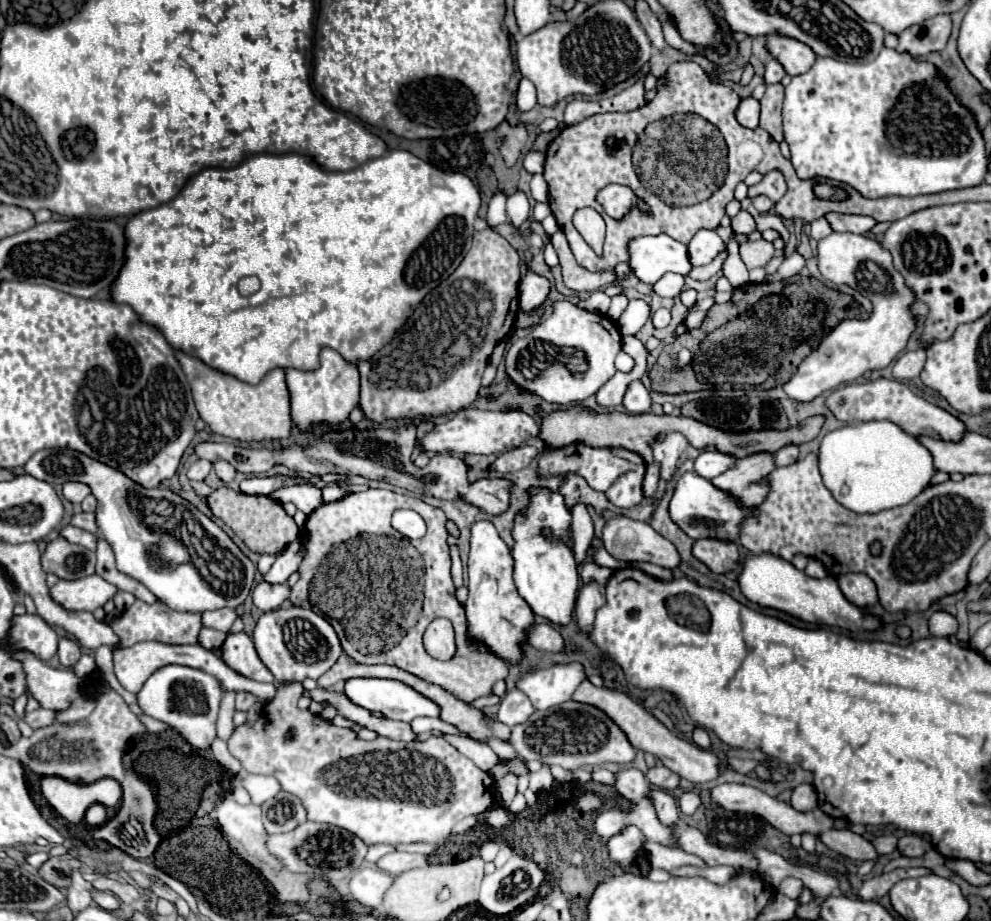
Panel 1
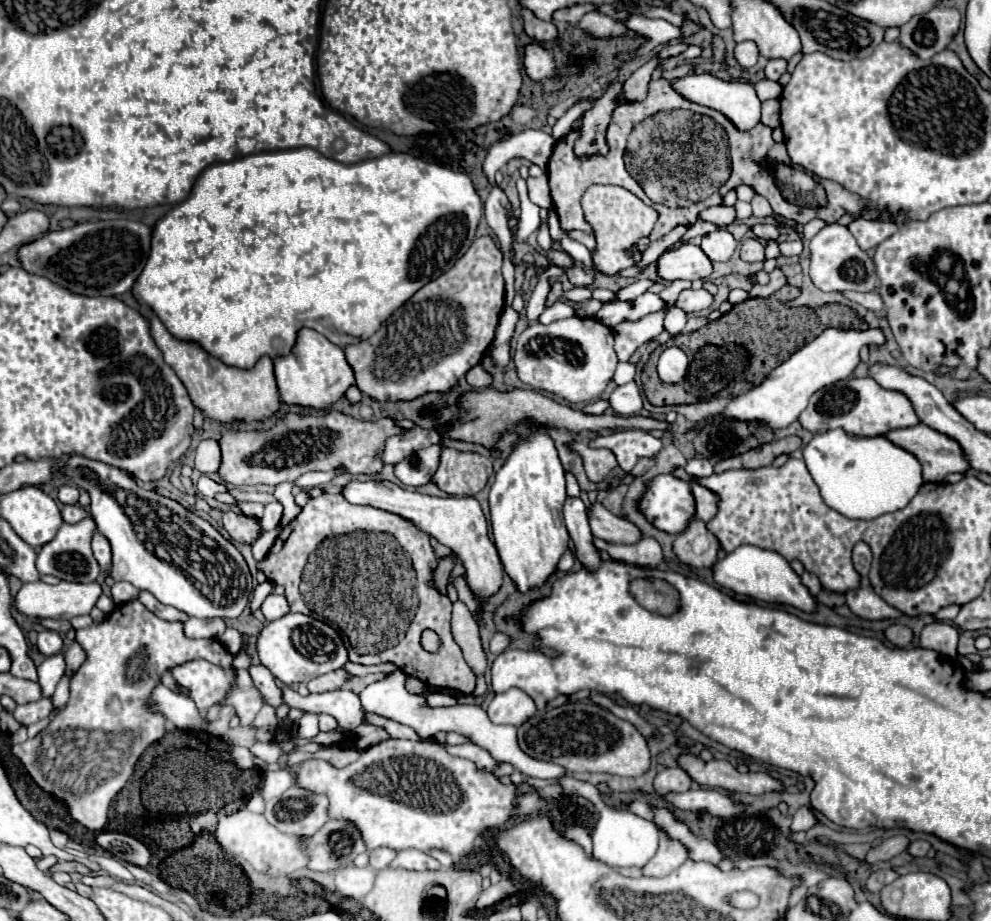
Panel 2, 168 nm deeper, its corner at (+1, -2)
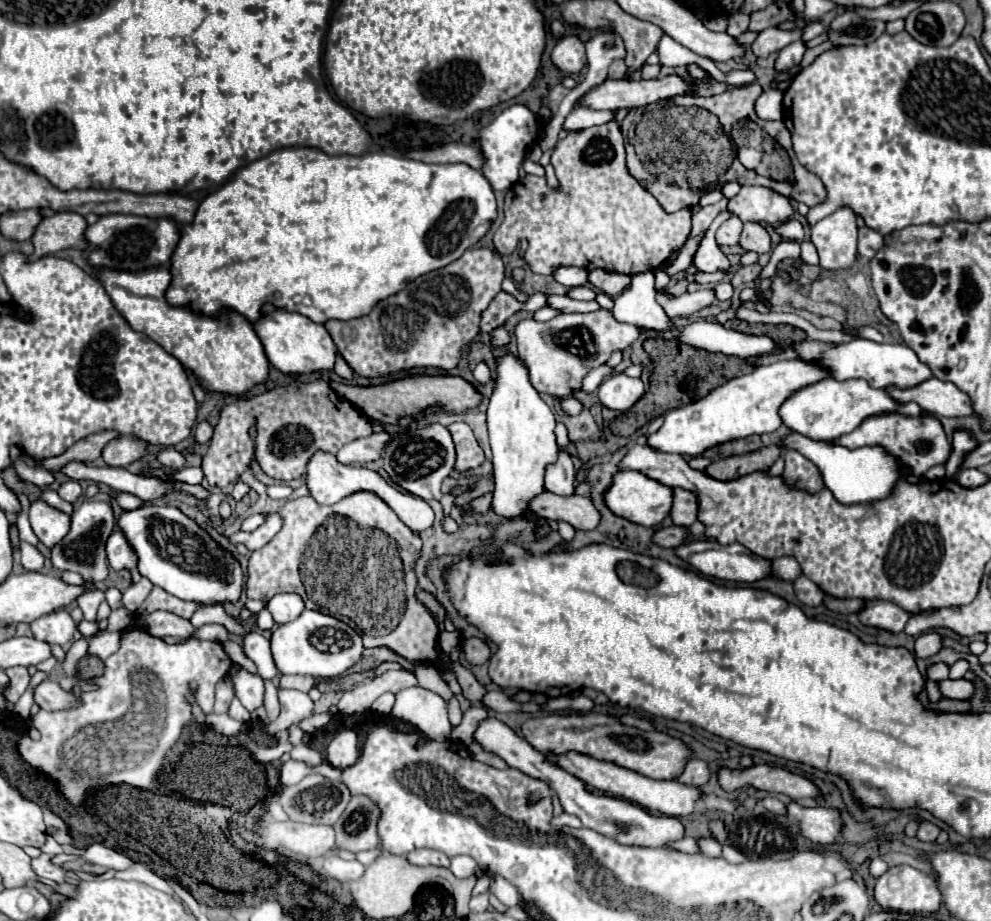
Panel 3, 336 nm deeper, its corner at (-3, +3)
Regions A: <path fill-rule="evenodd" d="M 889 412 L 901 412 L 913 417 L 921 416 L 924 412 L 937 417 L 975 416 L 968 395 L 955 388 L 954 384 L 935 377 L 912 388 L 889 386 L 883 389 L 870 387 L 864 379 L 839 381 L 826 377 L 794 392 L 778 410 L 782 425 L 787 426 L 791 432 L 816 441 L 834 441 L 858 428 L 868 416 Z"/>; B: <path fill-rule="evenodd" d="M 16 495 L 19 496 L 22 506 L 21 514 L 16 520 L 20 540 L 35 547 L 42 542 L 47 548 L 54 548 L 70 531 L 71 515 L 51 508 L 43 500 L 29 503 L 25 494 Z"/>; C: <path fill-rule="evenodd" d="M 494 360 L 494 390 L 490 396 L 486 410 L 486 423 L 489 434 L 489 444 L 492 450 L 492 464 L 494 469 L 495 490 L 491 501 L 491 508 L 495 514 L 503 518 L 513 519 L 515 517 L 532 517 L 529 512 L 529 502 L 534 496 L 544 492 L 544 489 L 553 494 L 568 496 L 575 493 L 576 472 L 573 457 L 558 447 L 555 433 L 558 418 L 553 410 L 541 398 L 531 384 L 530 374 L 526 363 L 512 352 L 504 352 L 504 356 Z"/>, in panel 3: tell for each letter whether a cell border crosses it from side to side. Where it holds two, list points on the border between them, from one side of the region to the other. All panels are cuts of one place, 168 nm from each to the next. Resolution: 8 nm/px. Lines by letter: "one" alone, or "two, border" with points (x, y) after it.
A: two, border (883, 388), (898, 403), (915, 401), (924, 411)
B: two, border (30, 503), (28, 521), (32, 531), (40, 541)
C: two, border (561, 449), (557, 453), (556, 458), (544, 469), (544, 488)

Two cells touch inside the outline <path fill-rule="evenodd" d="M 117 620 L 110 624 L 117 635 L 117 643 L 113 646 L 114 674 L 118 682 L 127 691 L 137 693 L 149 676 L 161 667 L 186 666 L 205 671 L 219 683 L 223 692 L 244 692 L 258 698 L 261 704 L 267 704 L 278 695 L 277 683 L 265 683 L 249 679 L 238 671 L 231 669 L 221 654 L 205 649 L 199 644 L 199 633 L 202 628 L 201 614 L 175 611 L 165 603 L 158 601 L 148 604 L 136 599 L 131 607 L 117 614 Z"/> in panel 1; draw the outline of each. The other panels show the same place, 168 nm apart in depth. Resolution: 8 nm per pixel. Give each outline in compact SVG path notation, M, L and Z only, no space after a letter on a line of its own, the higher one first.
M136 599L131 607L117 614L117 620L110 624L112 631L117 635L114 650L135 646L136 643L155 641L167 645L198 645L199 633L202 628L201 614L193 612L175 611L165 603L158 601L148 604Z
M145 641L136 643L124 649L116 649L112 651L114 661L114 674L118 682L127 691L137 693L145 684L149 676L153 675L161 667L166 666L186 666L196 670L205 671L211 675L212 678L219 683L223 692L234 691L236 694L244 692L244 694L251 694L258 698L261 704L267 704L278 695L277 683L265 683L249 679L241 675L238 671L231 669L225 661L223 661L221 654L216 654L209 649L205 649L201 644L192 645L167 645L155 641Z

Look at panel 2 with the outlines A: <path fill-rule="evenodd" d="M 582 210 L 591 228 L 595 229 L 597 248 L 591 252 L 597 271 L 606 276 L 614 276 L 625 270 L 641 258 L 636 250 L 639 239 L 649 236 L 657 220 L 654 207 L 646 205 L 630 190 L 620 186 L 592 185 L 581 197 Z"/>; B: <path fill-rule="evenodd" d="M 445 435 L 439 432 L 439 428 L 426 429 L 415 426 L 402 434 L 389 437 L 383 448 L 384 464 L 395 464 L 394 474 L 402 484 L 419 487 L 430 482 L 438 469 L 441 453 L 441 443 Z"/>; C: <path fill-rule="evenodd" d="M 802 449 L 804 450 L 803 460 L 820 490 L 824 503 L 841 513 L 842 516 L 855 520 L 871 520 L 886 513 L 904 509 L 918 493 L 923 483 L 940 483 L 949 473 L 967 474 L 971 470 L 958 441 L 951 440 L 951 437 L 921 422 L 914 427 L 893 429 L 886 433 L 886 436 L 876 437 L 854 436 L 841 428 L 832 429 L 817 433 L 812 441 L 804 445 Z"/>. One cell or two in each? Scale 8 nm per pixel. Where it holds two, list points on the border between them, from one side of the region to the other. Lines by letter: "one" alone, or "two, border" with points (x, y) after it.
A: one
B: two, border (440, 445), (431, 444), (425, 448), (418, 449), (395, 464)
C: two, border (885, 437), (905, 448), (916, 457), (921, 465), (921, 477), (924, 482)

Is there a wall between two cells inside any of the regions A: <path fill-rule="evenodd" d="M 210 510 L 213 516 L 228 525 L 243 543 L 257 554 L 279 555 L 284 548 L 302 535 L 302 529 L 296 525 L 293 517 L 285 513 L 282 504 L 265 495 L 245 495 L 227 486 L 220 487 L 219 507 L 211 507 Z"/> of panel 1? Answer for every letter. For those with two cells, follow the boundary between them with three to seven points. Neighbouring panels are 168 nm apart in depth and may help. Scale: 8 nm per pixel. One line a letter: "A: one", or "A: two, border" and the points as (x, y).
A: one

